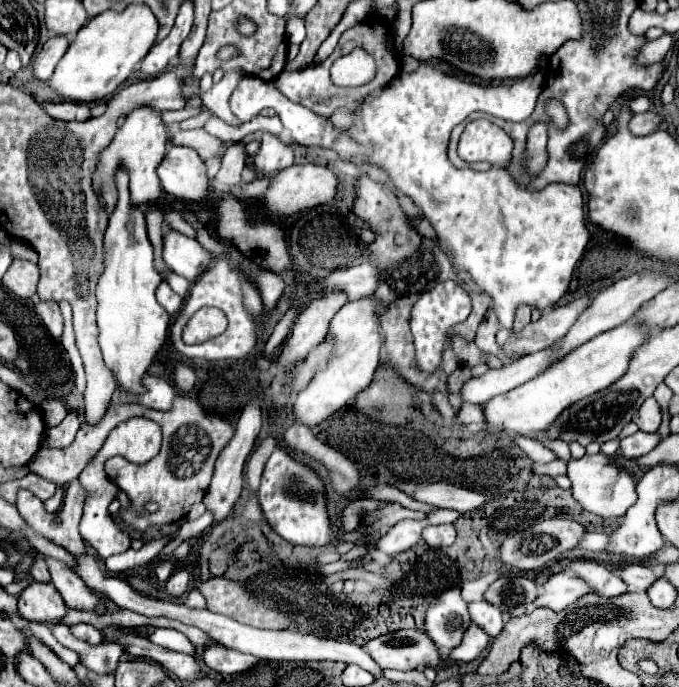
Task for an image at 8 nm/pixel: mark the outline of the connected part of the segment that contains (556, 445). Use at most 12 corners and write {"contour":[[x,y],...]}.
{"contour":[[534,433],[548,449],[566,461],[570,461],[570,449],[560,439],[548,441],[542,433]]}

